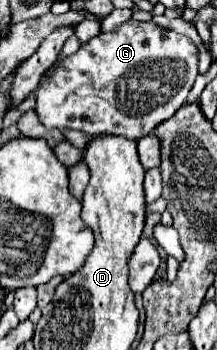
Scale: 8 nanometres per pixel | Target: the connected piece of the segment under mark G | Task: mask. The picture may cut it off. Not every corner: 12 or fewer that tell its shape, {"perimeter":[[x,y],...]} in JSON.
{"perimeter":[[153,20],[99,32],[43,76],[45,128],[139,140],[197,76]]}

